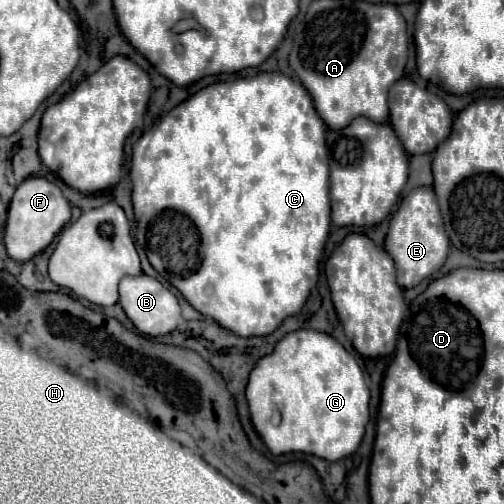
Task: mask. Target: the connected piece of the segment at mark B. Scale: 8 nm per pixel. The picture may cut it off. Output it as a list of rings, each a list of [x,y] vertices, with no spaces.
[[[147,274],[141,276],[125,276],[119,284],[119,304],[123,306],[129,320],[135,328],[145,336],[165,336],[177,328],[181,320],[181,306],[171,290],[167,290],[157,278]]]

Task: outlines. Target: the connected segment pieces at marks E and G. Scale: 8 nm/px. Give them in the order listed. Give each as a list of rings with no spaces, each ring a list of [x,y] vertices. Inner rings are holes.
[[[415,188],[403,198],[397,212],[391,216],[389,232],[385,236],[385,250],[395,262],[397,284],[401,288],[417,286],[443,266],[449,254],[449,238],[445,236],[443,218],[433,188]]]
[[[305,328],[285,334],[275,350],[255,364],[247,402],[251,422],[271,454],[305,452],[337,462],[357,450],[369,420],[369,388],[355,358],[333,336]],[[275,410],[283,416],[279,426],[271,424]]]

